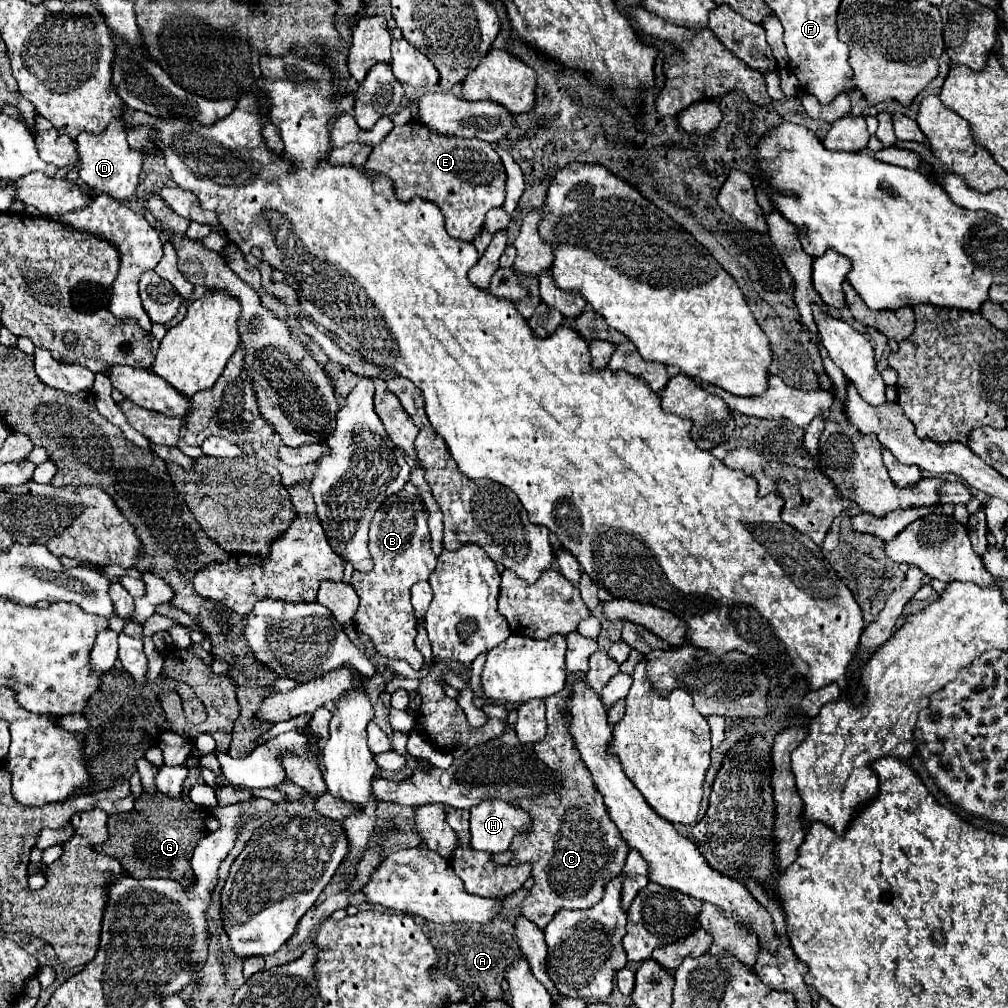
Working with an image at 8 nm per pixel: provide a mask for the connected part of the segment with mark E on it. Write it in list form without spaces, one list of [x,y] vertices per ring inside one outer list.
[[[419,121],[393,127],[383,143],[373,147],[363,169],[371,179],[387,177],[403,203],[413,197],[435,203],[445,217],[447,233],[461,241],[473,241],[483,229],[485,213],[505,201],[505,167],[491,143],[439,135]]]

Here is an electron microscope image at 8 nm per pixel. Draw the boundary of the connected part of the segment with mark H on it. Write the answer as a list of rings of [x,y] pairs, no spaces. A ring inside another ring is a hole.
[[[483,801],[469,813],[471,847],[475,851],[503,853],[511,839],[531,825],[529,815],[507,801]]]

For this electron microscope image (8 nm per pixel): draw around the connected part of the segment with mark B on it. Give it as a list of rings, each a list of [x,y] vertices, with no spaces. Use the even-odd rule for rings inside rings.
[[[409,491],[387,497],[375,513],[369,531],[369,551],[375,567],[371,573],[355,571],[351,579],[351,587],[361,599],[353,617],[357,631],[373,641],[377,653],[387,655],[389,659],[403,659],[415,671],[423,667],[423,655],[415,647],[417,629],[409,589],[413,583],[429,579],[437,565],[437,557],[431,551],[427,519],[429,515],[423,511],[423,501],[409,495]]]

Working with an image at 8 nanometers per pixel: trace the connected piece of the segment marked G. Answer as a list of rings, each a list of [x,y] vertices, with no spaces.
[[[143,793],[135,801],[133,811],[109,815],[109,837],[107,841],[97,843],[93,849],[117,859],[123,869],[135,879],[145,879],[147,875],[151,875],[175,879],[189,887],[193,883],[193,869],[189,865],[189,859],[199,839],[209,833],[205,827],[207,813],[209,811],[195,805],[187,797],[187,793],[183,793],[183,797],[179,799],[163,797],[163,793]]]

